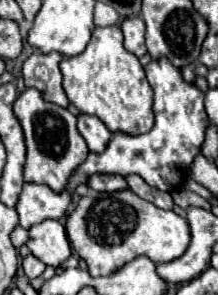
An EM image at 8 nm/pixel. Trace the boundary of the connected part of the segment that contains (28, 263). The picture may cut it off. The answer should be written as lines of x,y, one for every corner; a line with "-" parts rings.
27,255
27,257
23,259
23,271
25,271
25,275
27,275
29,279
35,279
35,277
39,277
39,275
45,271
45,265
43,265
37,257

